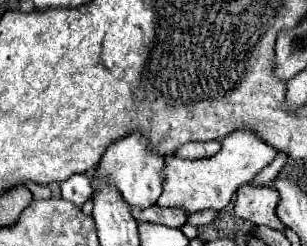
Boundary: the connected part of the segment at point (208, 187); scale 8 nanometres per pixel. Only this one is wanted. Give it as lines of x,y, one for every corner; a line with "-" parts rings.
236,130
222,140
222,148
212,158
202,160
188,160
180,156
170,156
166,164
166,180
164,192
158,200
160,206
180,206
188,212
198,212
206,208
222,210
230,204
232,196
236,194
238,186
250,182
258,172
262,172
278,152
264,144
254,132
250,130

